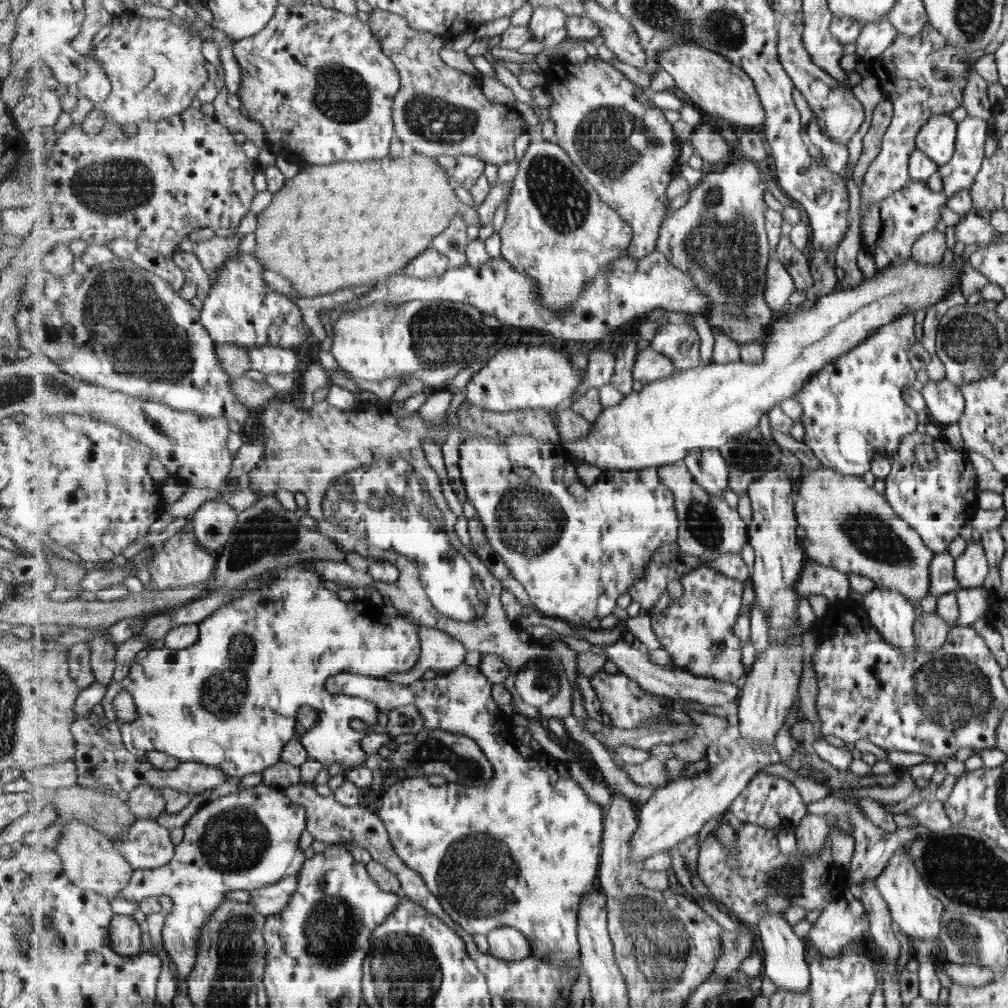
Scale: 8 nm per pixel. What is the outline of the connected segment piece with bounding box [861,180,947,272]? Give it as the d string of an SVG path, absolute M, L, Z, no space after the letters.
M908 180L896 194L881 200L876 206L870 207L866 216L861 219L863 247L866 248L877 262L877 272L889 264L900 264L911 256L912 245L921 235L934 232L935 221L940 218L939 209L946 207L947 198L941 192L931 192L925 182Z

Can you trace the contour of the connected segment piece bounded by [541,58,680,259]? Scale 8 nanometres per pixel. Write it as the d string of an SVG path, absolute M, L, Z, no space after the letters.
M588 58L584 65L573 65L569 61L561 62L551 62L550 73L545 72L544 84L541 85L544 92L548 92L552 96L552 104L549 106L549 120L555 124L555 132L558 138L558 144L565 149L565 152L569 153L573 162L585 173L588 177L589 182L600 194L600 198L633 228L634 238L632 241L632 246L629 248L630 255L635 259L643 259L644 257L652 256L656 252L656 247L658 246L658 241L661 237L662 227L667 220L667 216L670 215L670 207L672 206L672 200L669 200L667 196L667 190L669 190L669 184L671 180L675 178L677 174L677 168L679 167L679 158L675 156L675 153L679 152L679 140L677 136L673 133L673 126L667 122L665 114L663 114L662 109L657 107L652 102L648 102L648 98L651 95L646 96L644 92L641 91L631 80L627 79L621 71L617 70L615 66L611 63L607 63L603 60L597 58L596 60Z

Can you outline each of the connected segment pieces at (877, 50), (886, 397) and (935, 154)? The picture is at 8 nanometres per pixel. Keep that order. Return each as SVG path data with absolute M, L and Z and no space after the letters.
M886 18L867 23L856 40L855 52L866 61L874 59L893 43L897 33Z
M913 312L899 314L895 320L887 323L858 348L819 370L819 374L813 376L811 382L807 382L805 388L795 396L803 408L800 420L805 427L803 442L813 450L821 465L835 468L842 476L863 477L873 468L873 458L877 454L889 459L897 452L901 438L905 434L912 434L917 426L913 410L901 400L901 388L910 386L915 380L915 374L907 362L907 350L915 342Z
M947 114L929 116L917 132L917 150L923 152L938 167L952 158L955 151L957 124Z

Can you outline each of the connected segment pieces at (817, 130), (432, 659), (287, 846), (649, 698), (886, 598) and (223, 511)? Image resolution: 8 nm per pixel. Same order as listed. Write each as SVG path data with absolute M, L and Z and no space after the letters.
M814 117L809 122L806 137L810 143L819 148L825 166L833 170L833 174L842 174L849 164L849 150L846 144L839 144L837 140L825 136L817 118Z
M418 626L421 635L421 656L419 662L409 673L391 674L386 677L401 686L411 687L415 682L423 679L423 673L432 670L437 674L449 675L459 669L467 656L466 646L443 630Z
M261 782L251 788L241 788L237 794L230 793L200 806L183 827L183 840L176 846L175 858L167 866L134 871L129 885L123 889L122 898L137 904L147 896L169 896L173 901L171 912L165 918L161 938L165 950L177 967L177 978L181 983L189 978L189 973L193 971L203 926L211 919L211 913L227 900L225 892L265 888L299 874L307 861L303 849L299 848L299 840L307 828L308 817L305 808L290 800L283 789Z
M600 671L589 680L596 696L601 702L601 708L609 716L611 724L620 729L639 728L639 723L645 718L665 716L674 708L672 701L665 697L653 696L649 692L644 692L624 673L609 674L609 672Z
M875 587L865 594L863 604L887 644L899 648L903 654L911 654L916 646L912 631L915 620L912 603L893 588Z
M227 500L203 502L191 515L195 540L215 553L224 551L238 522L238 514Z

